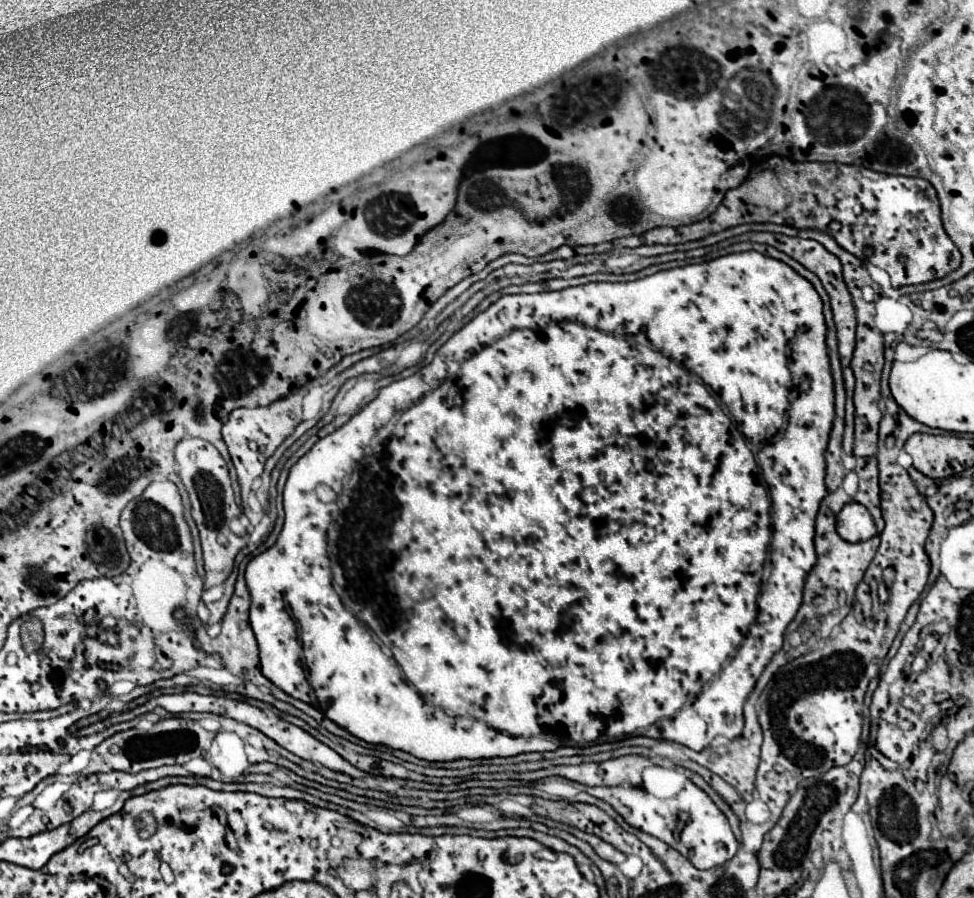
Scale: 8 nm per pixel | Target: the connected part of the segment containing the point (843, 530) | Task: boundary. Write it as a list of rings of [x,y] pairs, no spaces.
[[[849,502],[847,506],[843,506],[837,518],[837,530],[839,536],[847,542],[865,542],[877,534],[869,510],[857,502]]]

